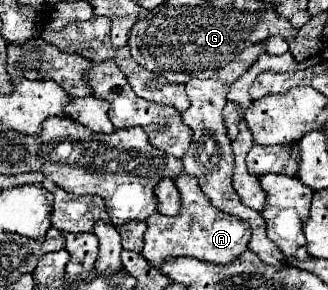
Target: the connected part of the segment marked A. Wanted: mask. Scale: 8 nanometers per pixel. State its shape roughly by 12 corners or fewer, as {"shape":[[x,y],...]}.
{"shape":[[179,175],[181,213],[147,219],[143,257],[227,265],[249,225],[215,209],[193,175]]}

